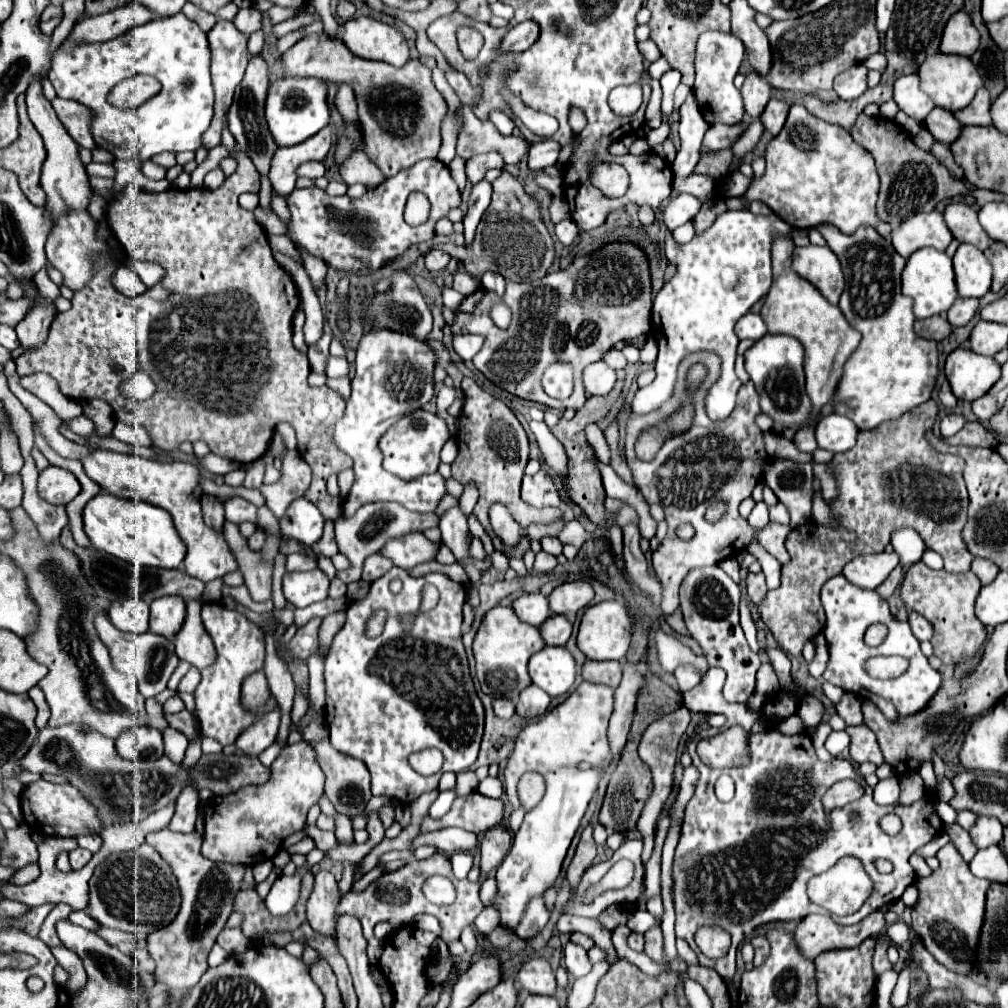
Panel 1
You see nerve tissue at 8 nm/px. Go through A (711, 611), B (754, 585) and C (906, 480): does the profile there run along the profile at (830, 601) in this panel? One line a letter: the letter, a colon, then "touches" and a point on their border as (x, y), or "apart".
A: apart
B: apart
C: touches (821, 599)

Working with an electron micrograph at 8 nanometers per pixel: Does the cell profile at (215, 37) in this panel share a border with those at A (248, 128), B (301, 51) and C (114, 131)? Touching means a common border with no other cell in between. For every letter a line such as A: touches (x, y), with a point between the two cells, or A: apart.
A: touches (235, 90)
B: apart
C: touches (212, 88)

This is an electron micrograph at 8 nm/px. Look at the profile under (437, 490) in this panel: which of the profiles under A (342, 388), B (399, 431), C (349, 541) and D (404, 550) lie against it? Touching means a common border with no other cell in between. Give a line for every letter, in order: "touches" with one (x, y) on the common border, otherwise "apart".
A: touches (350, 391)
B: touches (382, 453)
C: touches (389, 501)
D: apart

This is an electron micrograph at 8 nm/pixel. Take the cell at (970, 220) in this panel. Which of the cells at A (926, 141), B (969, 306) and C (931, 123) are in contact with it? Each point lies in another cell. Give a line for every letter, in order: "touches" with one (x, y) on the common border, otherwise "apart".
A: apart
B: apart
C: apart

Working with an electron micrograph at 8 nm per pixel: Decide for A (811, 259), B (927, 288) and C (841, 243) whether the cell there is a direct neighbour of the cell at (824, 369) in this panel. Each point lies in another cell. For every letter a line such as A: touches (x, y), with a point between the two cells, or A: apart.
A: touches (809, 281)
B: apart
C: touches (852, 353)

